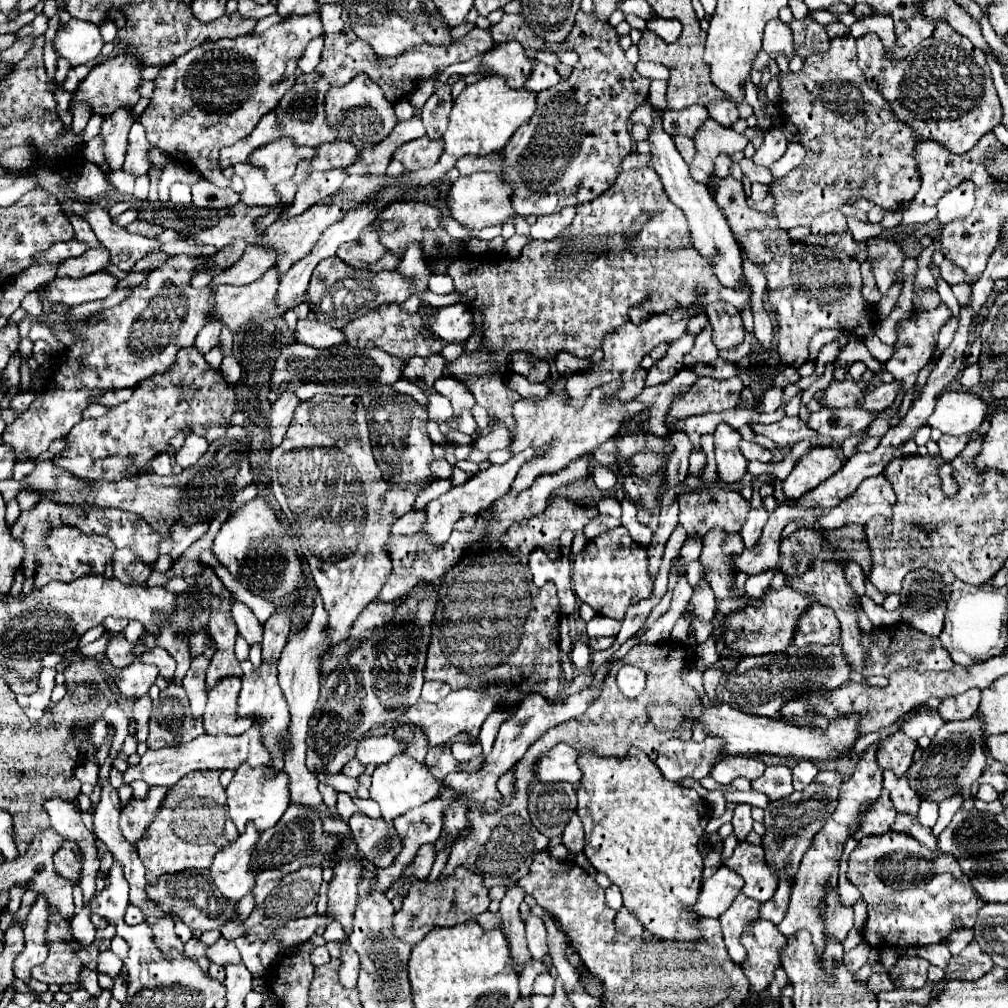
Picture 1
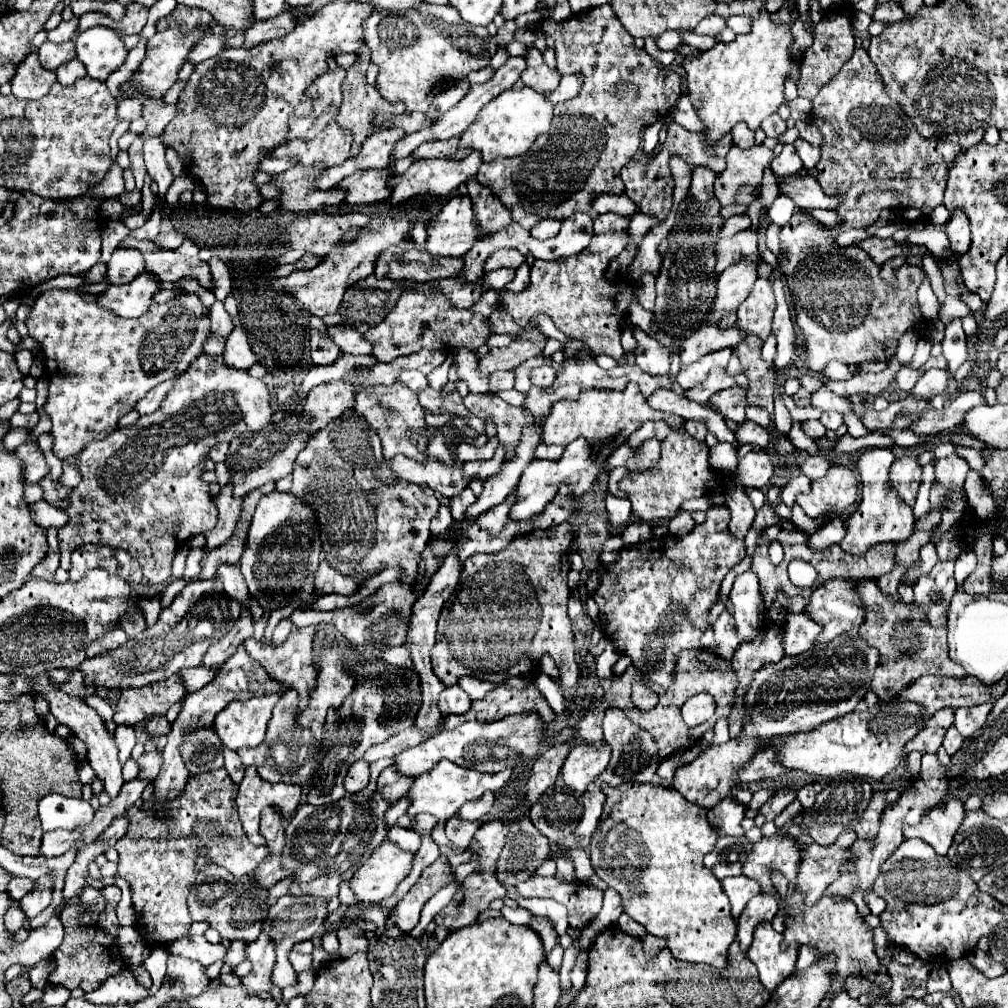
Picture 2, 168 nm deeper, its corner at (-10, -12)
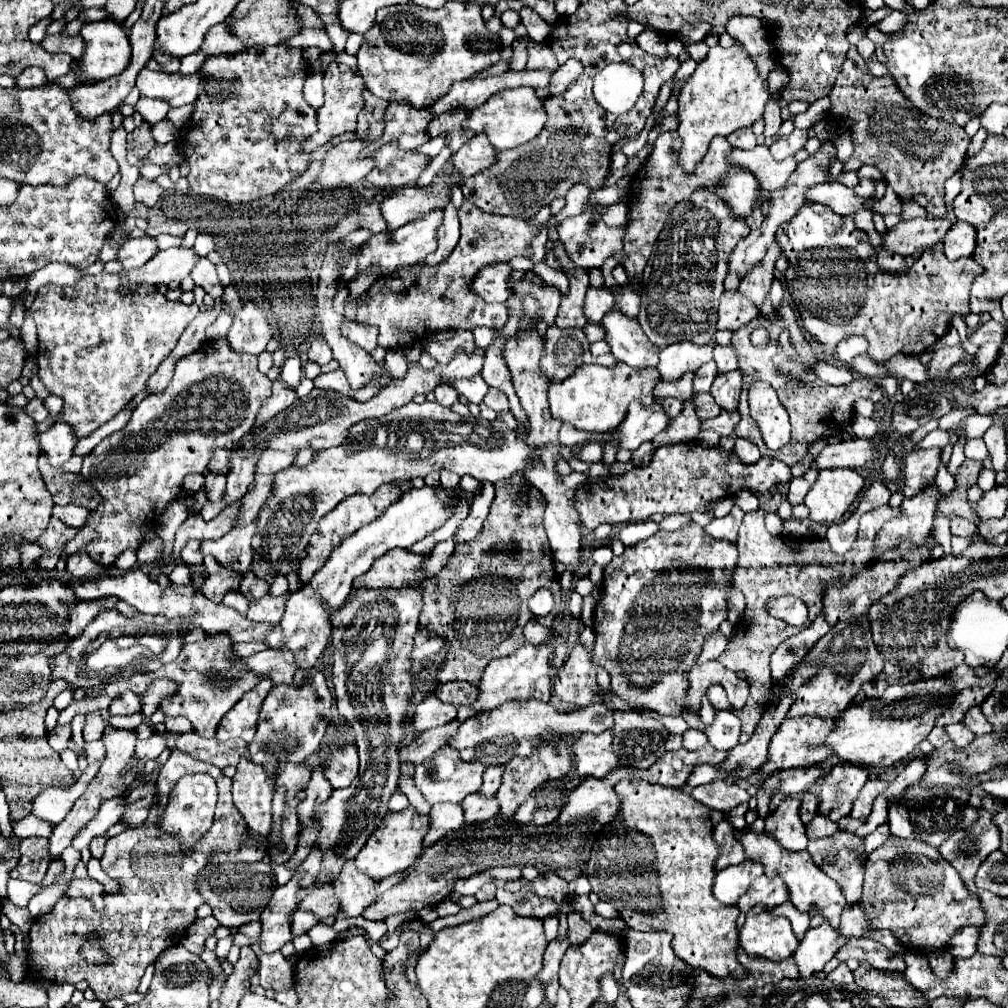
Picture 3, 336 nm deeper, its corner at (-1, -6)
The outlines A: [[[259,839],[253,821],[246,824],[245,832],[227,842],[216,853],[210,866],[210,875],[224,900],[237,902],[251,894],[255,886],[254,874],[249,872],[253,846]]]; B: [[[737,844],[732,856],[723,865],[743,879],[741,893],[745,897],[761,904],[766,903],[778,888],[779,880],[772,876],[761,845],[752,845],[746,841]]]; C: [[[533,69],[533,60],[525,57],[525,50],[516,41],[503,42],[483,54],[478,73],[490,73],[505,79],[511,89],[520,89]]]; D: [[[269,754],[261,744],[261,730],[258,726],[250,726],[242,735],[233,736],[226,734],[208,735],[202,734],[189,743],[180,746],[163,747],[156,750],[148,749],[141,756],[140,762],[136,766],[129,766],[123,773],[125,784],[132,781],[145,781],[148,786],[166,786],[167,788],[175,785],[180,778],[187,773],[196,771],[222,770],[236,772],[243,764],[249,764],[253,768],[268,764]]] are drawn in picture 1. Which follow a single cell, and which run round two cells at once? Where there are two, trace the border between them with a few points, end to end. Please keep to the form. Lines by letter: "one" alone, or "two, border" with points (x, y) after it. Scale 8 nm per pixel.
A: one
B: one
C: one
D: one

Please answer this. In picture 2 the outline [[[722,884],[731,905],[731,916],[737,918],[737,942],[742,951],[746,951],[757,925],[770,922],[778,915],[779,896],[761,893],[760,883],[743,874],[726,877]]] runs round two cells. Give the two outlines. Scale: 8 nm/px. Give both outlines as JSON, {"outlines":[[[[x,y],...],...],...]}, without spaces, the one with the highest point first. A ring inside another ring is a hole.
{"outlines":[[[[740,876],[726,877],[723,880],[723,891],[728,896],[731,905],[731,916],[737,918],[750,899],[761,895],[762,886],[755,879]]],[[[761,893],[748,901],[742,914],[737,917],[736,937],[742,951],[750,948],[757,925],[772,921],[779,910],[781,910],[779,896],[773,894]]]]}

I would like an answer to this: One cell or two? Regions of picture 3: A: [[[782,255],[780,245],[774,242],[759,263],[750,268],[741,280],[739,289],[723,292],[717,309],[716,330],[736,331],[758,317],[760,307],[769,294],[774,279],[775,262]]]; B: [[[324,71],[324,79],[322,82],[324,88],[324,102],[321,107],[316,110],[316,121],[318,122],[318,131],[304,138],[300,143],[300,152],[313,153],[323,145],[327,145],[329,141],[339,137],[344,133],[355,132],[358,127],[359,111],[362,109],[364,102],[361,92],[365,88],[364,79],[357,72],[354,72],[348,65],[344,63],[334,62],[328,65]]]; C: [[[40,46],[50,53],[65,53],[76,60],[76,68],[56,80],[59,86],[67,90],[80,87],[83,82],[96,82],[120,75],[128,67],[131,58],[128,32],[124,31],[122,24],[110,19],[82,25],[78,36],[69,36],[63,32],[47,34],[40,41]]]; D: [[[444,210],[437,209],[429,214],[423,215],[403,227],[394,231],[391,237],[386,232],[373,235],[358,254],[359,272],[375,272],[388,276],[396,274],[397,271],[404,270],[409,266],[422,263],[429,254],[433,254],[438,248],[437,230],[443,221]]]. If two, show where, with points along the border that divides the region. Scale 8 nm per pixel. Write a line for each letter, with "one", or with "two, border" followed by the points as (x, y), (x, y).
A: two, border (738, 289), (755, 305), (758, 311)
B: one
C: two, border (79, 35), (83, 44), (83, 53), (75, 59)
D: one

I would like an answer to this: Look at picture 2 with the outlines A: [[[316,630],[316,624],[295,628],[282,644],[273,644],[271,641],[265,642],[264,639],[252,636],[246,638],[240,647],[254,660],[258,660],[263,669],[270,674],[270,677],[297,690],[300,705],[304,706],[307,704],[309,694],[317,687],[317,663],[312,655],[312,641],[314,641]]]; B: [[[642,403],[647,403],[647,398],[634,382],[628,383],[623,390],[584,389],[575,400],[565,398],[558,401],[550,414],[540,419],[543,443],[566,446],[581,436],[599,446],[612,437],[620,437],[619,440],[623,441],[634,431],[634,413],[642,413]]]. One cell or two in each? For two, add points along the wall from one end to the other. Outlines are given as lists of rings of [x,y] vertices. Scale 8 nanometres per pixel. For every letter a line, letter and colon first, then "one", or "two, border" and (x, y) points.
A: one
B: one

